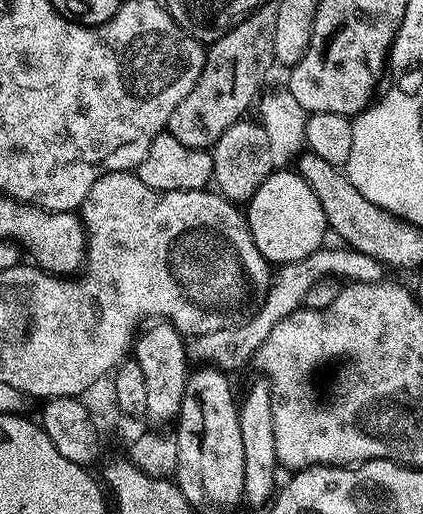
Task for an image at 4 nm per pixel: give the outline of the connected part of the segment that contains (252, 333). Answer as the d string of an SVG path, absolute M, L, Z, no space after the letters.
M337 244L334 250L328 250L328 248L316 250L311 252L311 256L303 256L303 260L278 265L272 275L268 294L248 317L238 322L236 326L192 335L185 343L185 352L189 356L190 363L193 364L206 364L208 367L224 372L241 370L248 362L250 365L256 359L257 349L261 347L263 340L267 340L267 336L271 336L271 328L275 328L279 320L291 316L291 312L304 307L305 297L311 289L311 284L319 284L326 280L340 280L345 284L356 282L371 284L382 281L386 274L387 268L379 260L373 260L371 256L363 256L363 252L348 249L344 245Z

